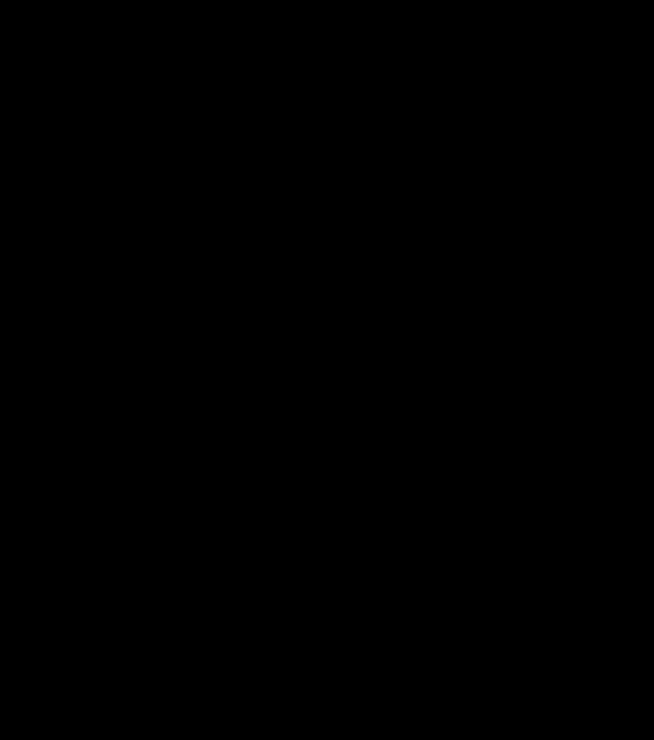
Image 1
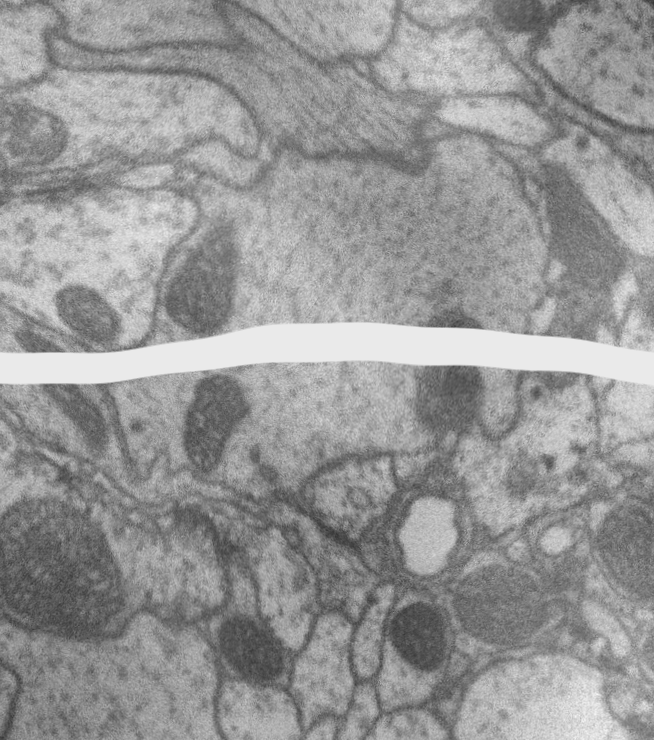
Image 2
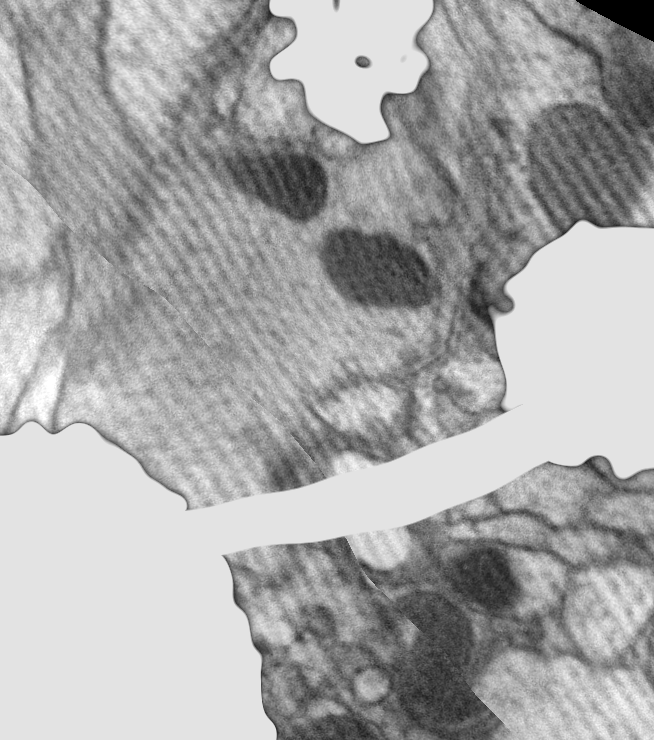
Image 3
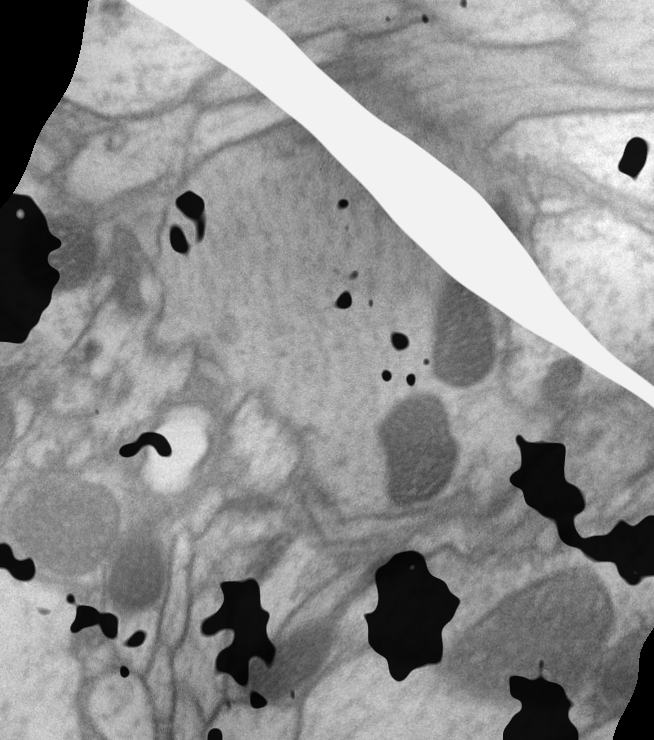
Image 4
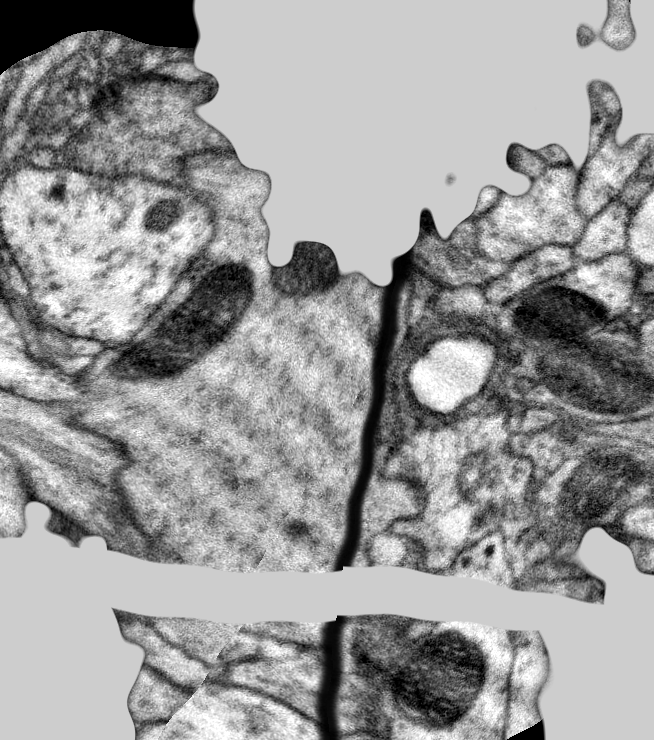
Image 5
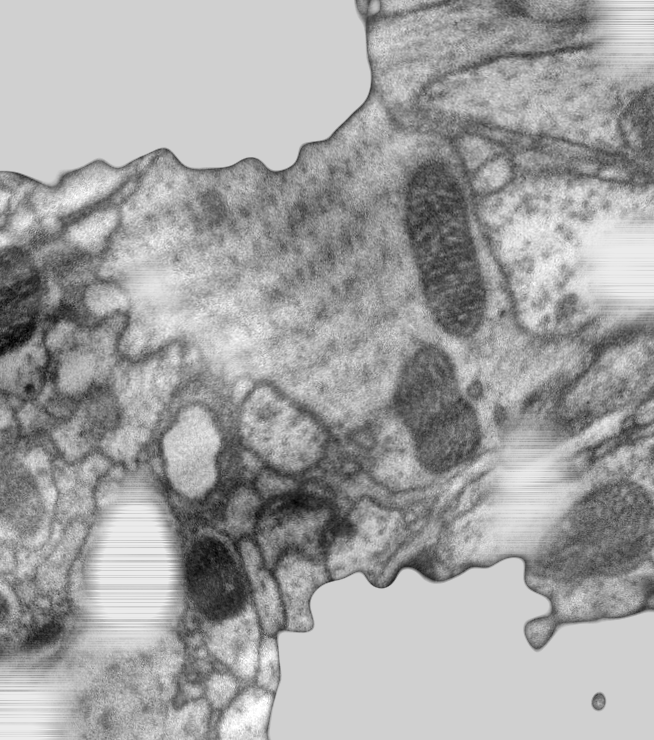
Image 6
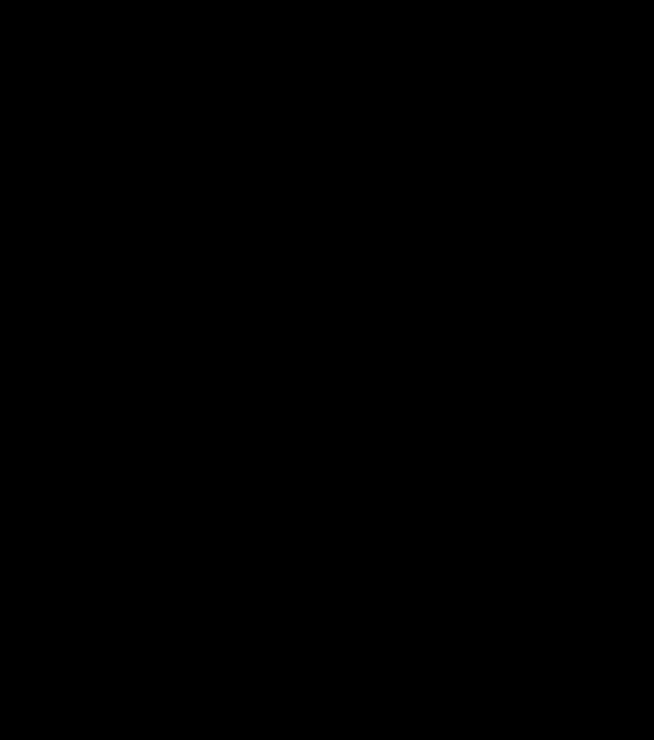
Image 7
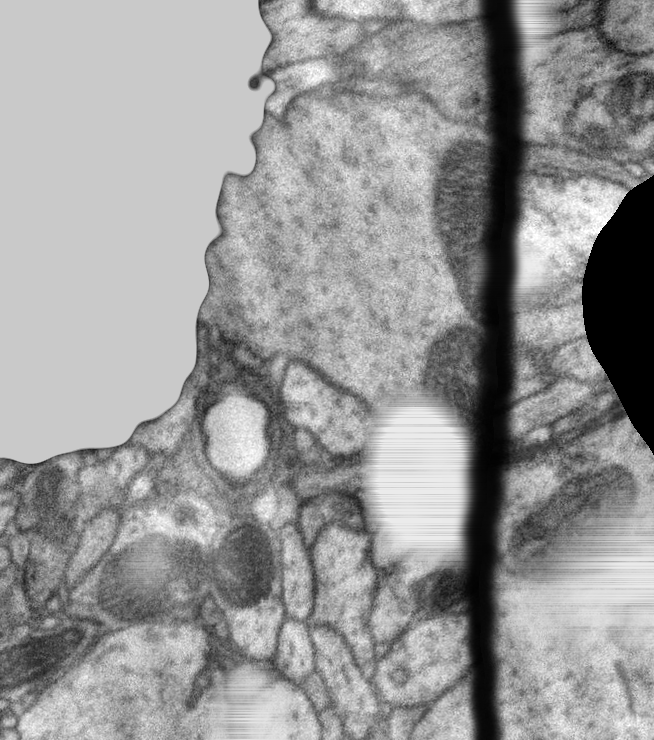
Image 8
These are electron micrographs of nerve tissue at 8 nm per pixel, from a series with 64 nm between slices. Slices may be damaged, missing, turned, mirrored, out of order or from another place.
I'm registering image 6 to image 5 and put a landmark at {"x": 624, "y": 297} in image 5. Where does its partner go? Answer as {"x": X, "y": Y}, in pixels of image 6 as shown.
{"x": 216, "y": 654}

